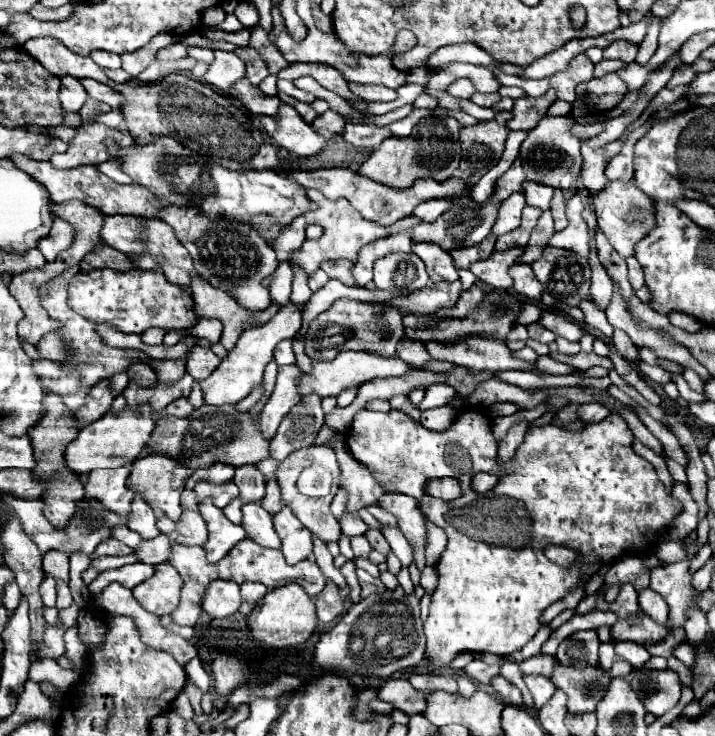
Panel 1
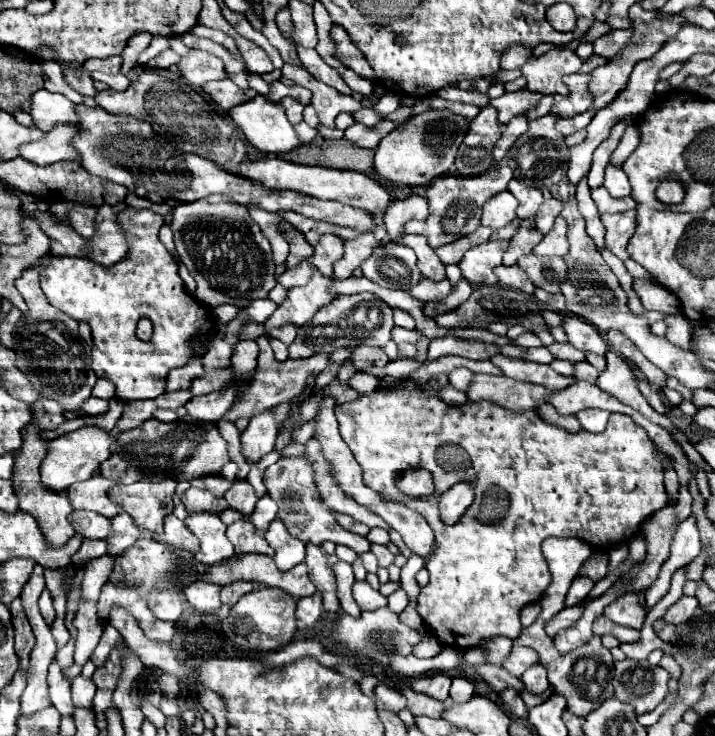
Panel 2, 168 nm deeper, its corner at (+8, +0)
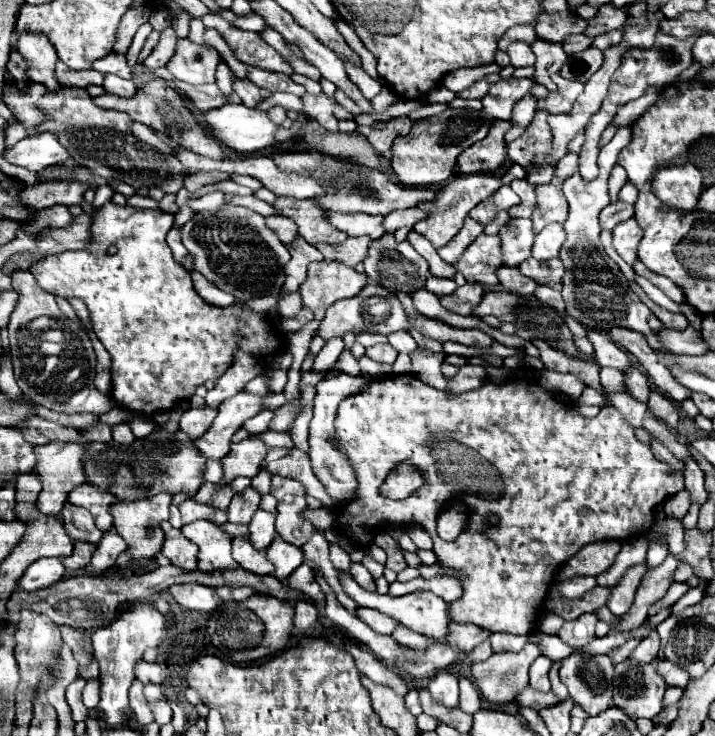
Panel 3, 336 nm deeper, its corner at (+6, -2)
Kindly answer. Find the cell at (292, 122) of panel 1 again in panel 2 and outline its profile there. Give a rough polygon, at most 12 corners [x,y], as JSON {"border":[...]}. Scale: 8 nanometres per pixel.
{"border":[[256,96],[228,116],[264,154],[300,146],[280,104]]}

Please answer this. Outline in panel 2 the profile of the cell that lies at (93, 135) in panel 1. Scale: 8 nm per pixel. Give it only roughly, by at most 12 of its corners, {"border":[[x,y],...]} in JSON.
{"border":[[54,126],[18,154],[40,166],[72,158],[76,126]]}

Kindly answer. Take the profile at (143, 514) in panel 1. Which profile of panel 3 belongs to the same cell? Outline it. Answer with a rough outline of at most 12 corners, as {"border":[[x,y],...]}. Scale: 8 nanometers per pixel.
{"border":[[114,528],[104,532],[88,570],[102,574],[128,544]]}

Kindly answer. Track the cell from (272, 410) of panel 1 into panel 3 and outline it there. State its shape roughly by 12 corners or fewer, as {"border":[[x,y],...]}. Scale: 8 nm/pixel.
{"border":[[256,434],[222,458],[222,484],[252,478],[268,446]]}

